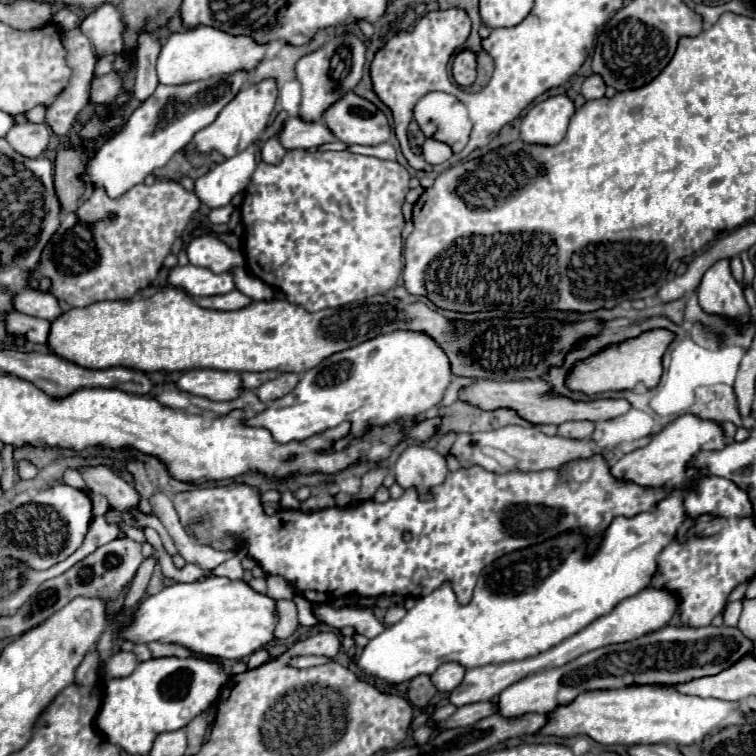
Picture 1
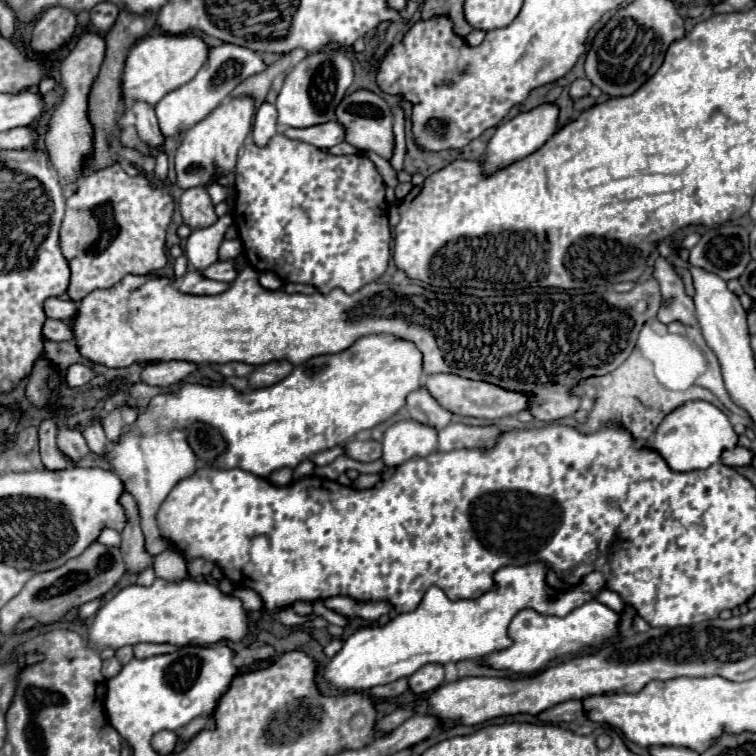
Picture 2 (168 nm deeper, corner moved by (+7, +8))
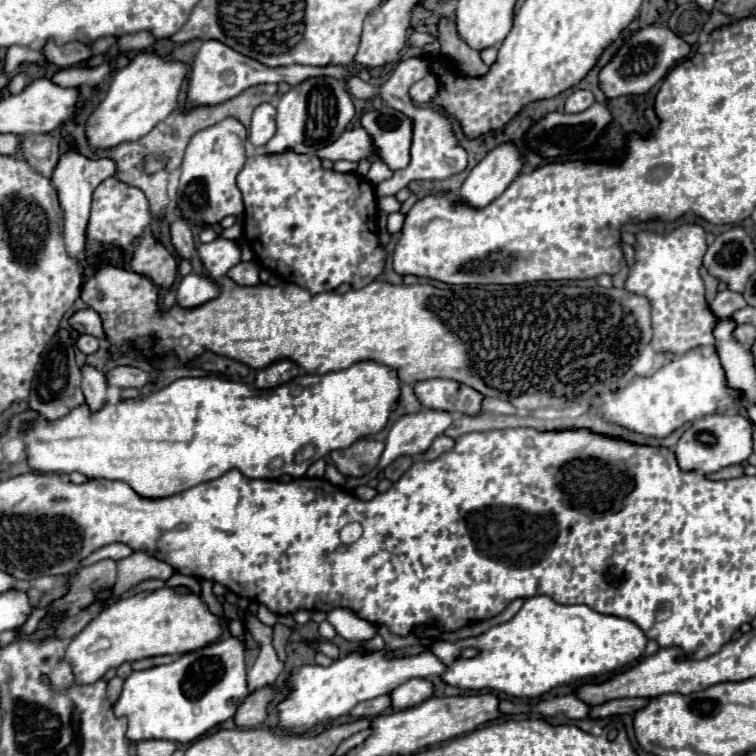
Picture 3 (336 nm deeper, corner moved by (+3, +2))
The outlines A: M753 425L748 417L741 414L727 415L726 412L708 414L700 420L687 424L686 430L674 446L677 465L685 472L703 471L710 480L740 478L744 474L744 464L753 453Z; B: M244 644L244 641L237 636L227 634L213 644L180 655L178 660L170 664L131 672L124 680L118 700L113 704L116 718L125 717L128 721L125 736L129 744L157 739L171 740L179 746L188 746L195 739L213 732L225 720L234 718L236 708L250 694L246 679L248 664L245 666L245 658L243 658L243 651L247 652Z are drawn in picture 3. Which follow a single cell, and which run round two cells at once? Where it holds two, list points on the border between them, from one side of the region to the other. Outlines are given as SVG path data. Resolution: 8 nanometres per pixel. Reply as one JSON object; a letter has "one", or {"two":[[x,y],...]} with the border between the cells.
{"A":{"two":[[743,465],[733,463],[707,475]]},"B":"one"}

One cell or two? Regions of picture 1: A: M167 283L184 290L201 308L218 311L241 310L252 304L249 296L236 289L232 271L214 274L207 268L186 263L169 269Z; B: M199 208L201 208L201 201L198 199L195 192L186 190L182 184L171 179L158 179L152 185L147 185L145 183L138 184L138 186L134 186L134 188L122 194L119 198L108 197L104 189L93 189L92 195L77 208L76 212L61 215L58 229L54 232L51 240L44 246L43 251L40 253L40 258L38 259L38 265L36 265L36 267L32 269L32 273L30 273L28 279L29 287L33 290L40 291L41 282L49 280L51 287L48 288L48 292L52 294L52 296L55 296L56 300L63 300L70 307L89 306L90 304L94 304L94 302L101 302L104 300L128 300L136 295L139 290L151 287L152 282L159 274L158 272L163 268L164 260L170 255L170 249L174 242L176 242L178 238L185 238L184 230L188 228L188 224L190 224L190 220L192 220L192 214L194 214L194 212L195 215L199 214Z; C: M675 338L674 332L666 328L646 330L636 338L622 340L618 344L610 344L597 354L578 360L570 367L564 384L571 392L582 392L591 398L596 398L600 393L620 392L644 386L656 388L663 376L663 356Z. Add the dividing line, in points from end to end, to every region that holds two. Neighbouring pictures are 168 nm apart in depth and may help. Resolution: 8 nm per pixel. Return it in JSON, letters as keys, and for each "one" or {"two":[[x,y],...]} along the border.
{"A":{"two":[[235,289],[226,293],[196,296],[194,298]]},"B":"one","C":"one"}

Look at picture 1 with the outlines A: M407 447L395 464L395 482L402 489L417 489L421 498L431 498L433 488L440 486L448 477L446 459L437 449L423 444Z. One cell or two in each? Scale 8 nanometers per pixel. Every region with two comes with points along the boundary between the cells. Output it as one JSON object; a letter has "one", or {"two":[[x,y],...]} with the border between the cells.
{"A":"one"}

